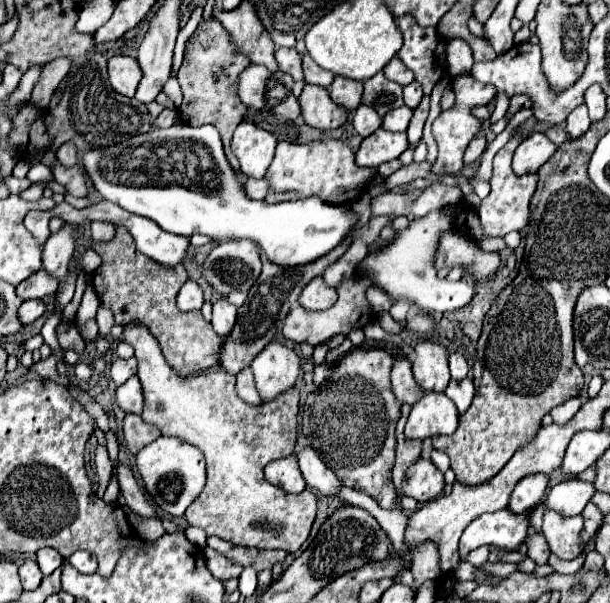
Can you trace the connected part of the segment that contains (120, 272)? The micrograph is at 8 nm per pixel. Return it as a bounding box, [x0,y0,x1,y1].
[92,225,224,377]

